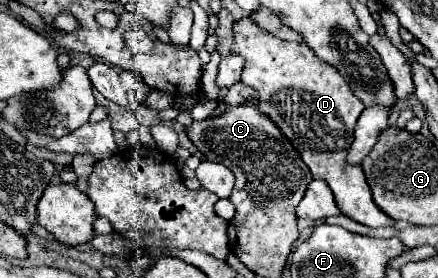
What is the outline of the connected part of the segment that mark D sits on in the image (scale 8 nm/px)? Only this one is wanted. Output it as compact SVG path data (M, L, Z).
M248 17L236 21L232 53L246 59L242 83L256 91L260 101L258 109L268 113L268 117L300 151L312 177L328 183L342 215L372 229L388 225L394 227L394 219L382 213L372 201L362 167L352 167L346 163L356 119L364 111L364 105L352 95L348 81L334 67L328 67L328 63L316 59L304 43L272 37Z

